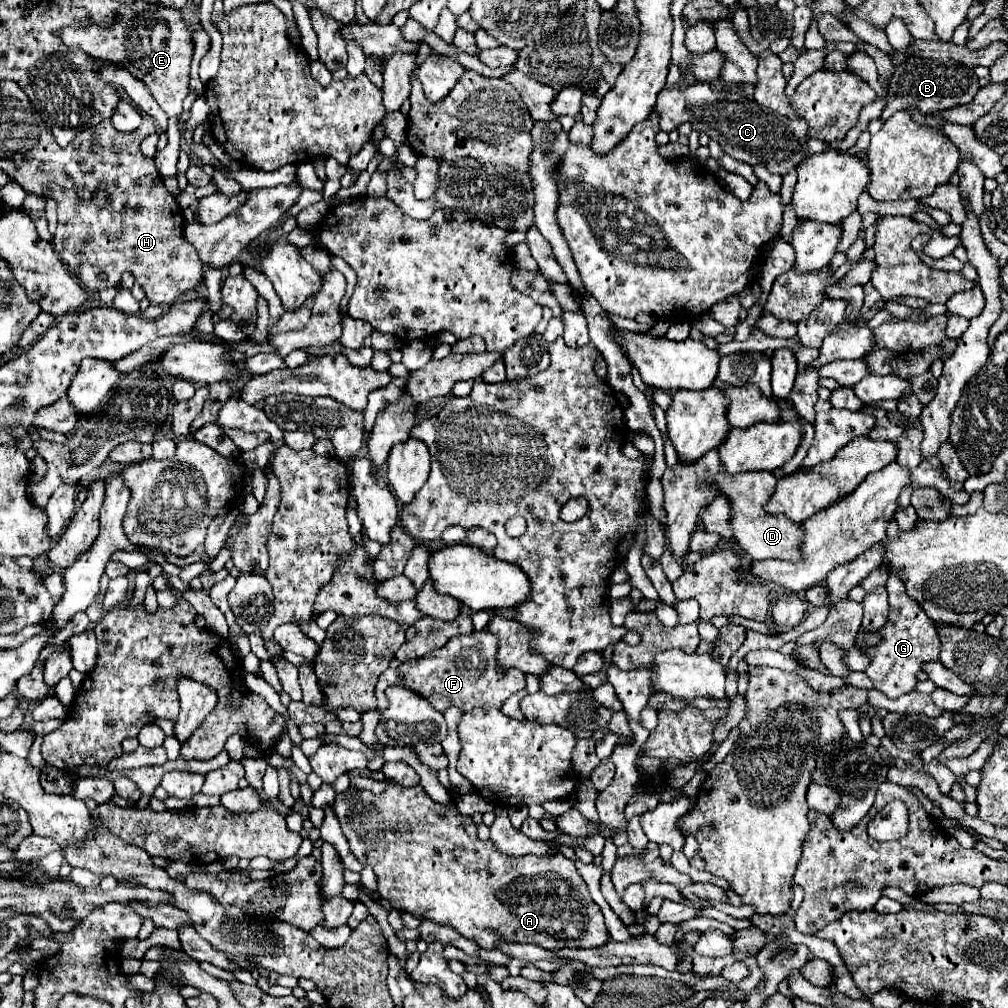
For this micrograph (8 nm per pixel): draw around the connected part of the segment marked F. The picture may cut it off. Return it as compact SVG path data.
M475 630L467 636L451 638L443 648L427 654L425 658L409 660L399 668L389 668L383 672L375 686L377 712L387 708L385 690L395 684L419 690L419 694L427 696L427 700L439 712L445 712L451 706L467 712L473 708L501 708L509 696L525 688L525 674L519 674L519 670L499 674L499 670L495 670L495 636L487 634L487 630Z

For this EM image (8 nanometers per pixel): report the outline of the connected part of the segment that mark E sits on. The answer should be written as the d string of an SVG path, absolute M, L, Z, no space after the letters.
M155 6L151 10L141 12L139 16L133 16L133 10L121 8L117 14L117 24L109 30L103 30L99 26L65 28L65 30L59 30L57 36L61 36L61 40L69 48L83 50L85 54L111 60L127 68L131 74L141 78L151 88L157 104L165 110L169 118L169 126L167 126L169 144L163 148L163 152L155 154L155 164L159 166L159 174L163 174L163 178L175 176L177 174L175 164L177 164L179 146L181 146L179 114L183 112L181 102L189 94L189 68L191 68L191 56L193 56L193 38L189 34L187 24L183 22L183 12Z

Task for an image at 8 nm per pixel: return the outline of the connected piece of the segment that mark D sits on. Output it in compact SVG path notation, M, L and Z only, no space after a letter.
M727 472L717 474L717 482L713 488L725 496L731 504L731 528L733 528L733 538L741 546L743 552L747 552L753 560L767 560L767 558L781 558L781 560L799 560L799 544L803 538L801 524L791 522L785 516L769 516L765 514L763 506L771 498L775 490L777 476L773 472L755 472L755 474L739 474L739 476L729 476Z

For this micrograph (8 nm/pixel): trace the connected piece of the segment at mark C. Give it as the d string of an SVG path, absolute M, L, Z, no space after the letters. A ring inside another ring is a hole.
M695 82L687 90L679 90L679 88L661 90L659 98L657 98L655 112L659 112L659 116L661 116L661 130L663 132L677 130L679 124L683 124L687 120L693 126L693 130L703 130L703 132L709 134L711 140L719 140L723 152L733 156L737 162L743 162L743 164L749 164L749 166L761 164L771 174L785 176L785 174L793 172L805 158L811 156L811 152L807 148L809 124L803 122L803 118L781 116L781 114L773 112L771 108L765 108L765 106L757 104L755 100L747 100L747 96L743 96L741 90L729 90L729 88L715 90L711 84L705 84L705 82Z

